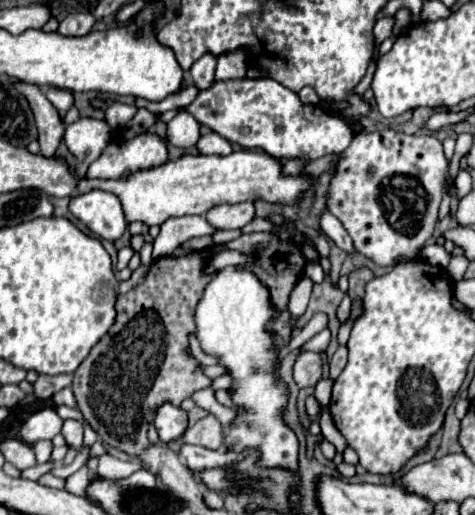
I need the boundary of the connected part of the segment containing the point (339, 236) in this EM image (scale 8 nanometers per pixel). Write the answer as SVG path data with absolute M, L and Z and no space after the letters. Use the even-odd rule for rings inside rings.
M326 211L326 213L322 215L320 225L322 225L322 231L324 231L342 251L346 251L346 253L358 253L356 247L354 247L354 243L352 243L352 239L350 239L350 235L346 233L346 229L340 225L340 221L338 221L332 213Z

